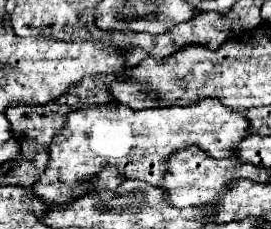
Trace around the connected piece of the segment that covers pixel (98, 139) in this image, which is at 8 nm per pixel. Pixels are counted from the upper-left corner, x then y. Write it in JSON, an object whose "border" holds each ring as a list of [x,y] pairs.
{"border":[[[203,99],[187,107],[143,111],[133,111],[121,103],[77,109],[69,113],[63,131],[53,137],[49,147],[49,167],[33,189],[43,201],[65,203],[69,197],[83,195],[85,189],[81,183],[97,175],[103,165],[115,165],[127,179],[141,179],[149,185],[161,187],[165,163],[173,151],[199,145],[215,159],[237,157],[237,145],[247,135],[249,125],[245,115],[231,107],[223,107],[223,103],[217,103],[215,99]]]}

